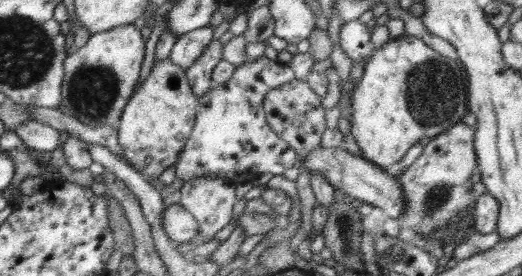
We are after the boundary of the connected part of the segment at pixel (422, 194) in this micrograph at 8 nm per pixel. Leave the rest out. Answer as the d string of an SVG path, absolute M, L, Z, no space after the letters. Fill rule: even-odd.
M463 122L448 127L432 138L414 164L399 176L406 197L406 212L398 218L401 229L411 228L416 234L425 236L438 226L447 226L456 215L464 215L474 208L470 181L478 167L474 136L474 127Z

